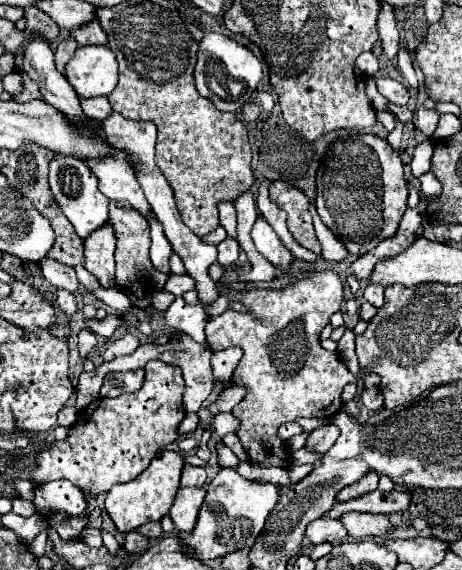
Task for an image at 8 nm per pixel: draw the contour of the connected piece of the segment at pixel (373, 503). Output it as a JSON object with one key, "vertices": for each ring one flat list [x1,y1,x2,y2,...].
{"vertices":[[373,490,371,494,365,494,361,498,343,502,343,504,333,504,329,510,331,518,339,518,345,512,373,512,373,514,393,514,393,512,405,512,411,504,411,492,405,490,391,490,391,492,381,492]]}

